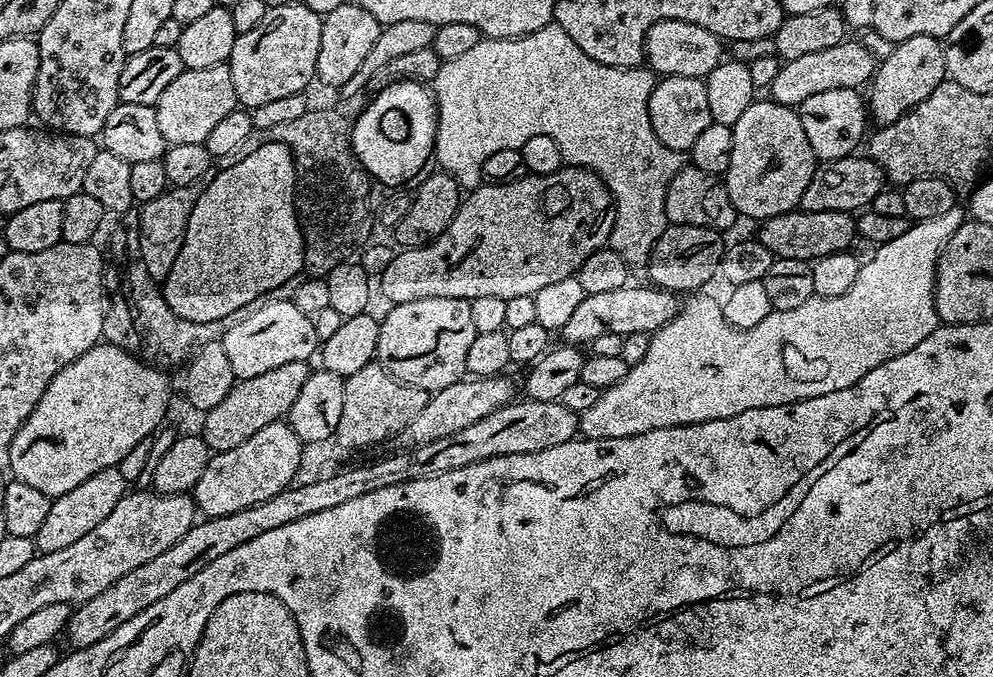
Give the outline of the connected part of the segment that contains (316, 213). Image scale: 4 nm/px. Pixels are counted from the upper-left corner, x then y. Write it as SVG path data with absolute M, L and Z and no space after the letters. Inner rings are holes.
M309 108L306 114L302 114L293 121L282 122L281 125L269 128L255 128L250 138L242 142L234 154L222 154L216 158L219 169L229 169L235 163L242 162L247 155L254 153L259 147L270 142L280 142L291 149L296 164L296 210L300 219L304 234L304 269L312 278L323 278L334 267L347 263L356 253L359 253L369 241L369 234L374 230L374 224L368 221L366 206L364 206L364 192L366 182L371 176L362 176L358 164L350 158L348 140L352 137L351 121L340 112L332 108Z

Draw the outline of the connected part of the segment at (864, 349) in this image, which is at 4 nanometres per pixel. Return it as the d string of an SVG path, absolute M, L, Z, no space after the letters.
M957 206L946 210L946 214L939 218L909 223L906 234L875 245L873 252L876 253L861 263L858 278L846 294L838 298L814 295L794 310L773 310L758 322L758 326L730 326L719 299L700 296L704 294L689 295L676 317L649 335L644 360L631 365L622 382L603 389L598 402L594 402L590 410L579 413L579 435L585 440L626 438L659 428L677 428L679 424L701 424L730 418L734 414L742 414L742 410L793 404L854 386L854 382L870 374L874 366L890 362L890 358L898 358L898 354L906 354L906 350L914 350L926 334L934 334L940 324L934 306L938 258L954 230L958 230L965 219L965 209Z

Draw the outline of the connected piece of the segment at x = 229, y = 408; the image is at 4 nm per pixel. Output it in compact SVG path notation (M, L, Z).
M309 361L286 362L286 366L277 366L275 370L266 370L266 374L257 374L254 378L237 380L232 385L230 394L218 402L208 412L203 413L204 429L202 435L206 446L213 453L234 450L234 446L242 446L246 438L254 438L262 426L270 426L274 422L284 420L290 406L294 406L294 398L298 398L303 383L310 371Z

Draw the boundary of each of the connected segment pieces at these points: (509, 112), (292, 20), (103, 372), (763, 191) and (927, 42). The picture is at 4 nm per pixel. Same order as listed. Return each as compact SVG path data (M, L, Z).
M555 22L542 26L542 30L534 30L534 34L526 34L516 40L489 40L482 38L466 54L461 54L460 57L453 60L443 61L436 75L434 99L438 109L438 119L436 122L435 163L440 163L437 165L447 172L448 175L453 176L460 183L461 189L471 190L480 187L482 183L480 167L482 162L486 162L486 158L490 158L490 154L494 154L494 150L502 150L503 148L519 149L529 138L534 138L534 134L546 134L546 138L554 138L554 142L558 142L558 150L562 150L562 158L565 165L589 168L604 181L604 184L612 192L612 202L616 205L616 217L614 218L612 232L608 236L610 247L618 254L622 254L622 258L629 262L635 262L635 260L640 260L640 262L647 261L648 255L652 252L653 244L664 233L668 224L668 219L664 213L666 190L670 186L674 174L678 174L678 170L685 167L686 164L685 153L675 152L666 146L662 146L662 142L658 142L658 134L654 134L654 130L650 126L648 99L654 90L657 79L657 73L647 66L615 68L614 66L602 66L602 62L594 62L594 58L590 58L586 54L582 54L582 50L578 50L578 45L571 40L570 34L566 34L566 30L562 30L562 26L558 26Z
M290 2L286 6L268 8L262 22L258 22L254 30L239 33L234 42L234 50L230 50L227 66L230 78L234 78L237 101L245 109L251 110L264 105L265 102L275 102L278 98L287 98L290 94L304 92L307 84L316 80L318 45L321 42L322 18L314 10L310 10L310 6L302 2Z
M101 342L58 370L26 422L22 422L18 434L14 434L8 444L6 455L11 479L26 482L26 486L34 486L34 490L42 490L42 494L55 498L86 482L90 474L117 467L138 442L149 439L161 427L160 419L168 408L168 380L158 369L143 364L138 356Z
M757 98L742 118L731 125L731 130L734 150L730 150L726 183L737 213L763 222L793 211L802 194L806 194L806 186L810 186L810 178L818 167L810 138L806 138L806 130L802 130L799 111L771 98Z
M918 35L915 38L907 39L906 42L895 45L888 57L881 59L877 65L875 75L872 77L866 94L866 108L869 117L874 123L880 126L892 125L901 116L909 111L918 102L924 101L937 89L938 85L947 79L945 70L945 54L943 43L934 36Z

